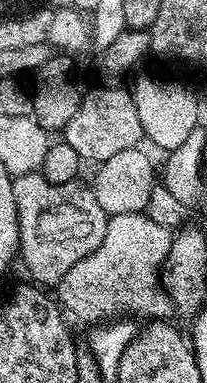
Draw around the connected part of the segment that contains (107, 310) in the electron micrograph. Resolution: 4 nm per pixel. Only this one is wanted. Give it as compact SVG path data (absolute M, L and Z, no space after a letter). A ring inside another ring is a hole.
M136 213L113 214L108 219L106 236L102 244L90 252L58 283L60 298L58 302L69 315L77 314L80 318L92 320L112 320L117 316L160 316L169 309L168 295L162 285L166 252L136 252ZM126 313L126 314L122 314Z

